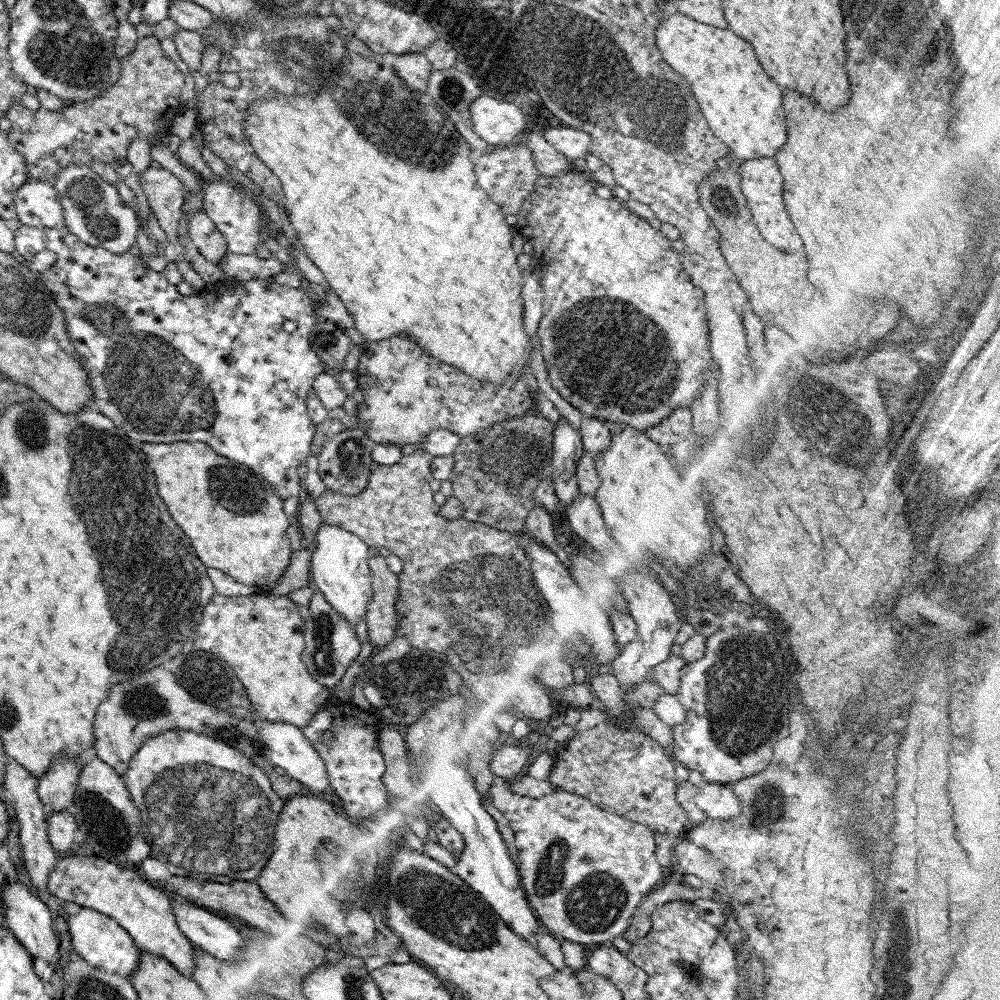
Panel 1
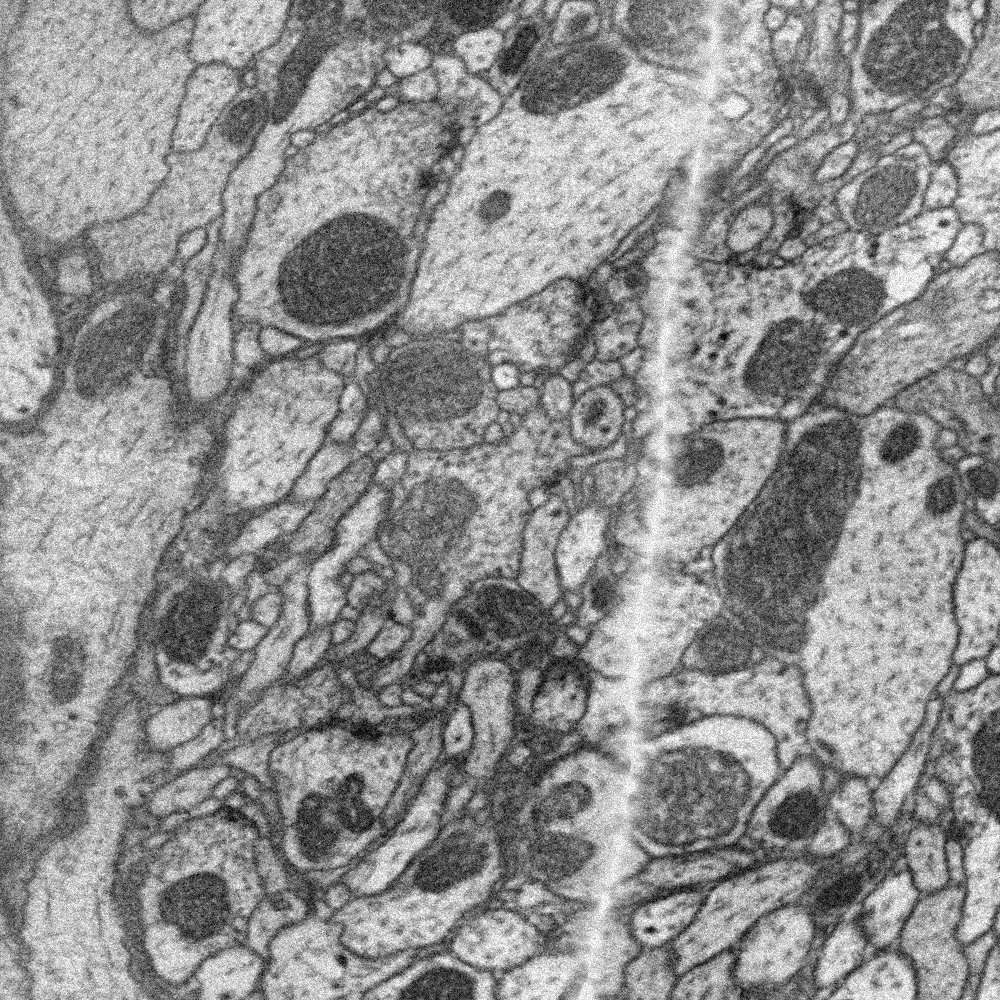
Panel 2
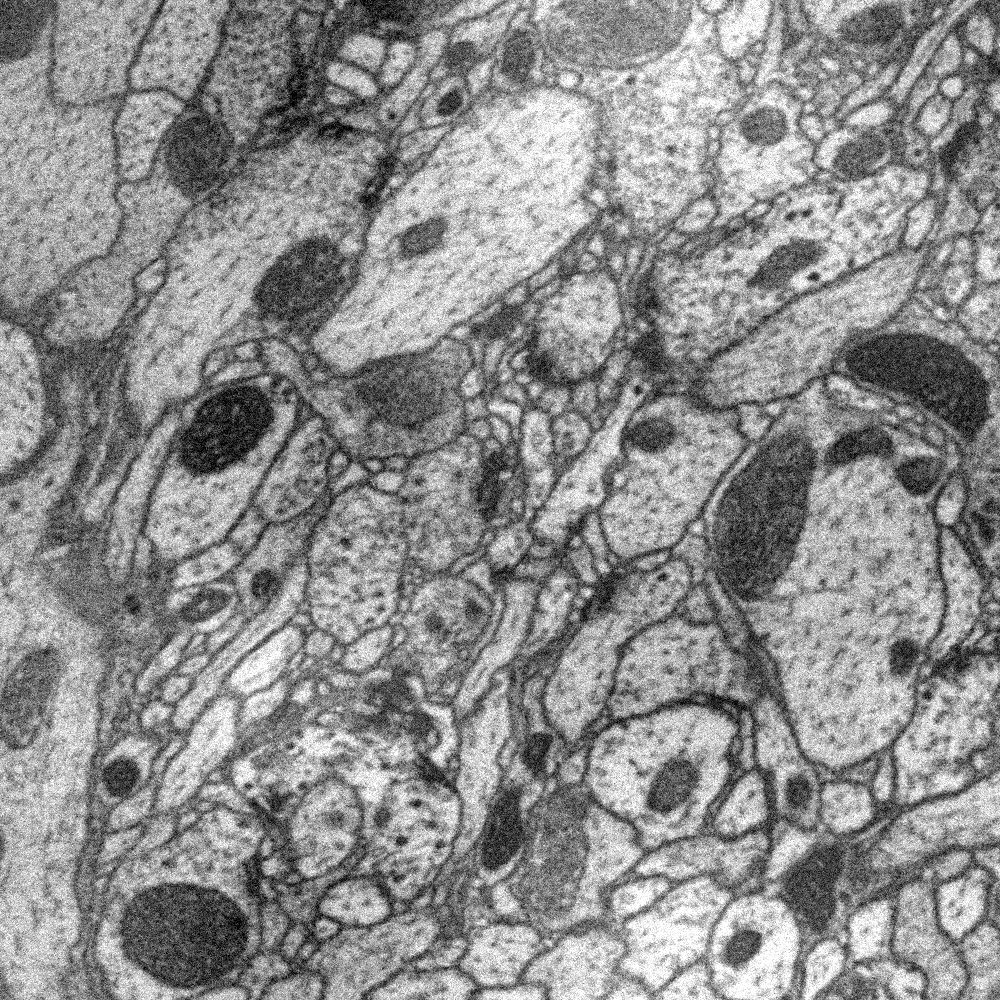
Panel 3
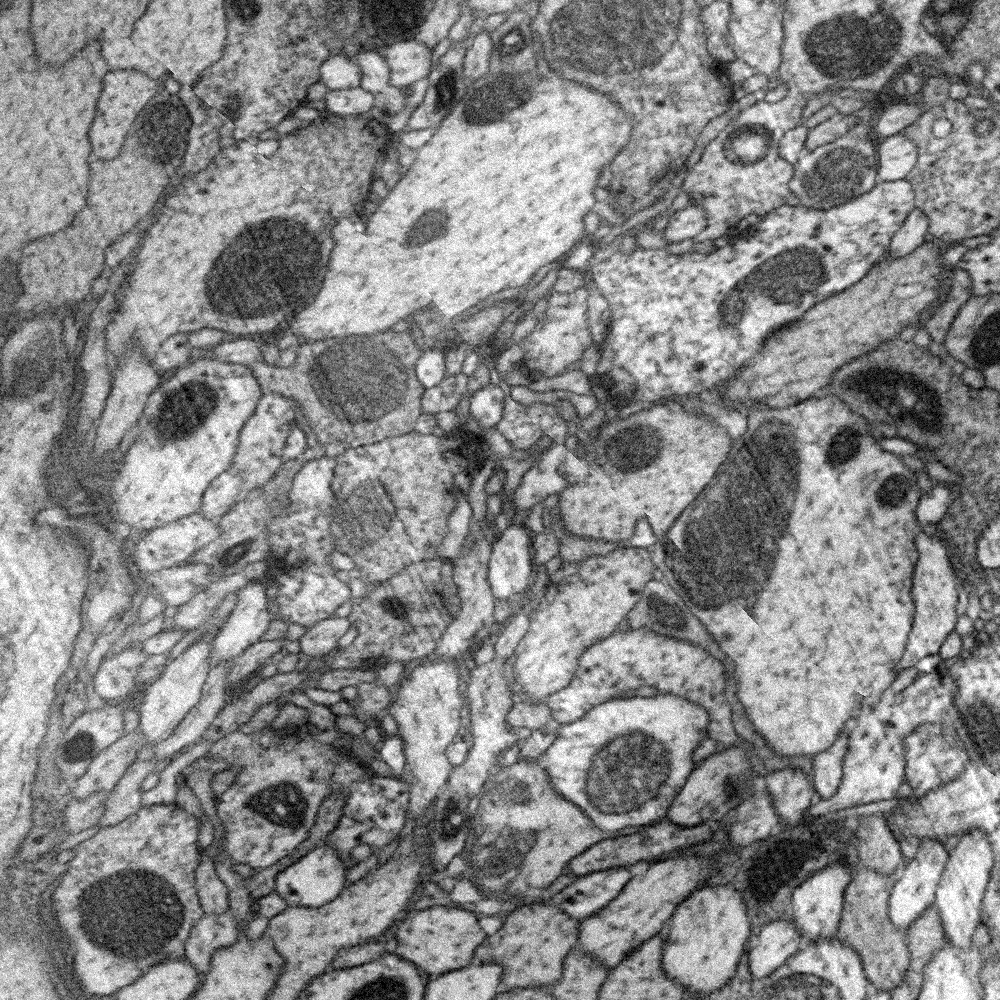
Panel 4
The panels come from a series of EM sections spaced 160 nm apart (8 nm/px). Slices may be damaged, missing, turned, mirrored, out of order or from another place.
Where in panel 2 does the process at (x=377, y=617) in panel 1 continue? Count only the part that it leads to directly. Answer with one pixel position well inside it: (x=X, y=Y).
(x=539, y=576)

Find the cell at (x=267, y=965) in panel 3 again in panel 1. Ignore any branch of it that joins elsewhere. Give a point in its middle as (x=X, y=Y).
(x=609, y=962)

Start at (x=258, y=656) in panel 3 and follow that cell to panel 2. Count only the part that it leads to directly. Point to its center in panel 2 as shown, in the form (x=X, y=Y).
(x=326, y=596)

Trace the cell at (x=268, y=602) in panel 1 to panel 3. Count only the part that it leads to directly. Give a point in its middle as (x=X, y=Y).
(x=575, y=694)

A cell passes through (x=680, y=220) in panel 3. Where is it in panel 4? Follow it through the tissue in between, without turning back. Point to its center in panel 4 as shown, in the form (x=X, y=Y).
(x=688, y=222)

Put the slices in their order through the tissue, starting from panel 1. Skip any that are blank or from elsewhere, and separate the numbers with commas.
1, 2, 4, 3

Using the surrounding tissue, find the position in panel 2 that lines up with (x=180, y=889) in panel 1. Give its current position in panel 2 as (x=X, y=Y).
(x=724, y=864)

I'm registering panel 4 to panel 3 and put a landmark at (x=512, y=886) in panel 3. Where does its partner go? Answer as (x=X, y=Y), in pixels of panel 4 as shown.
(x=451, y=881)

